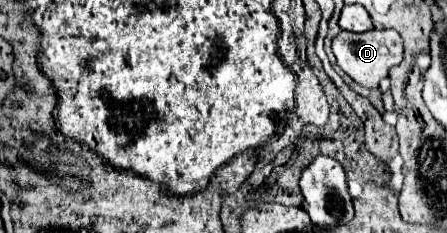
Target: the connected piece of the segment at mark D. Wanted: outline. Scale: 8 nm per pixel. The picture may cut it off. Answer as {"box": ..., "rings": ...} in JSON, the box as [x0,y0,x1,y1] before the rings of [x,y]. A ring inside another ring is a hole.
{"box":[333,29,403,89],"rings":[[[371,29],[365,33],[341,31],[333,39],[333,55],[337,57],[337,65],[359,85],[367,89],[379,87],[379,81],[389,75],[389,69],[403,61],[403,41],[393,29]]]}

